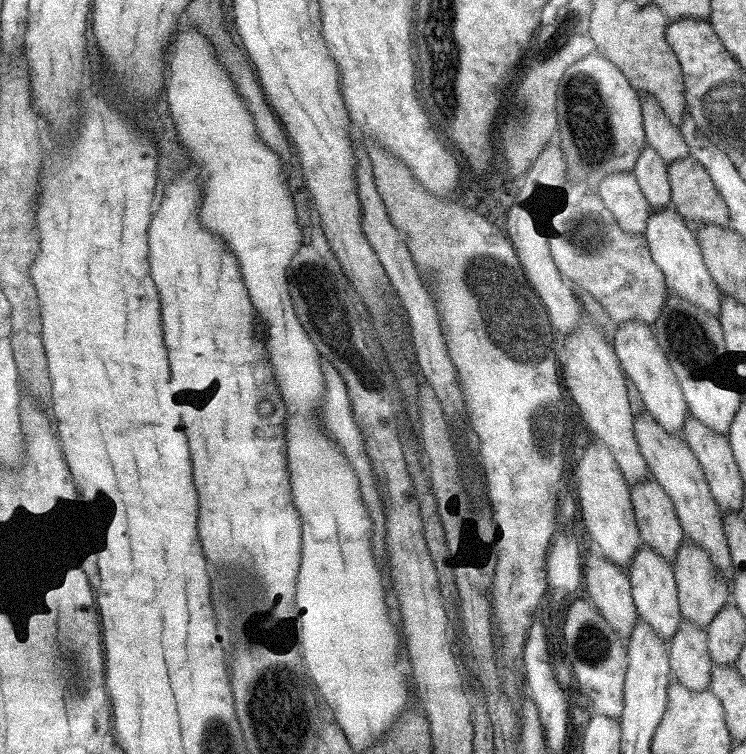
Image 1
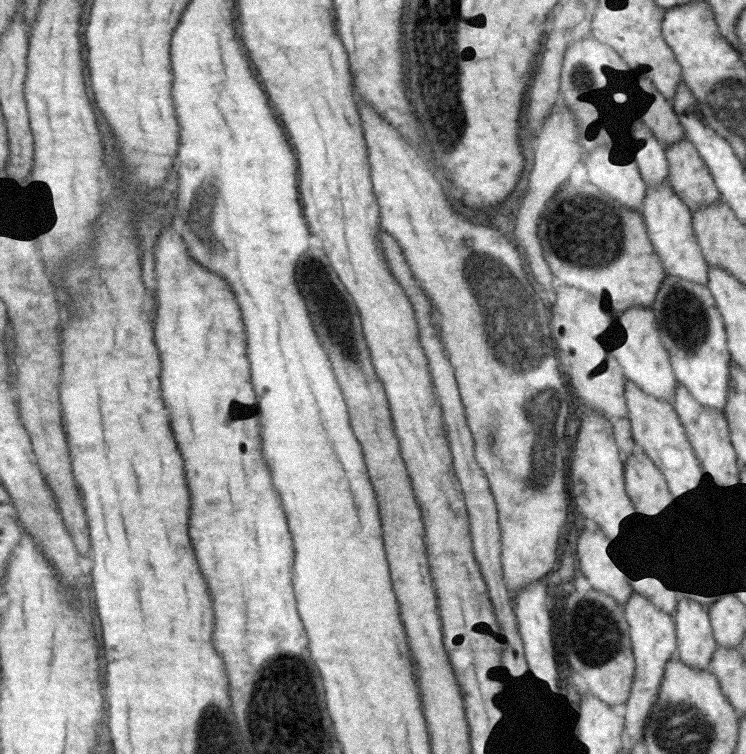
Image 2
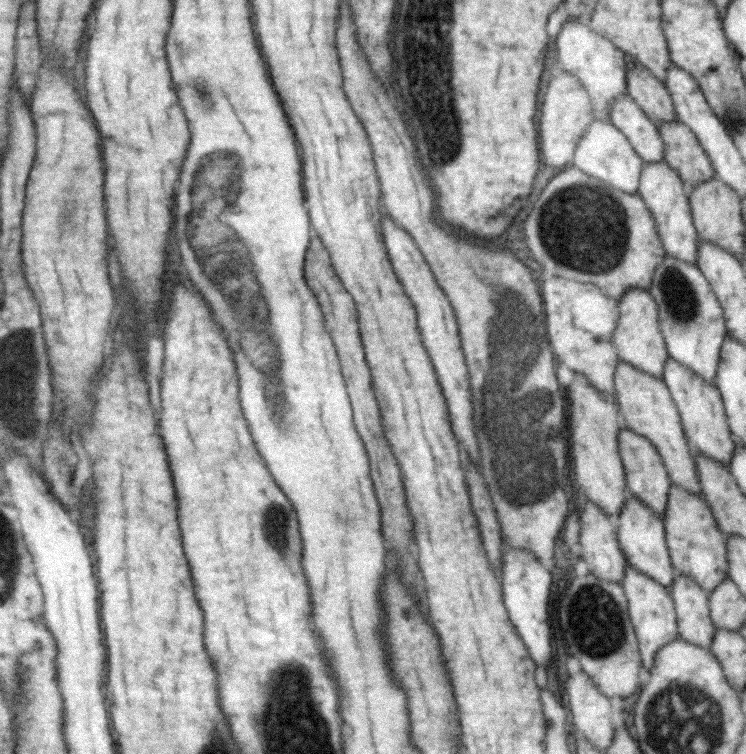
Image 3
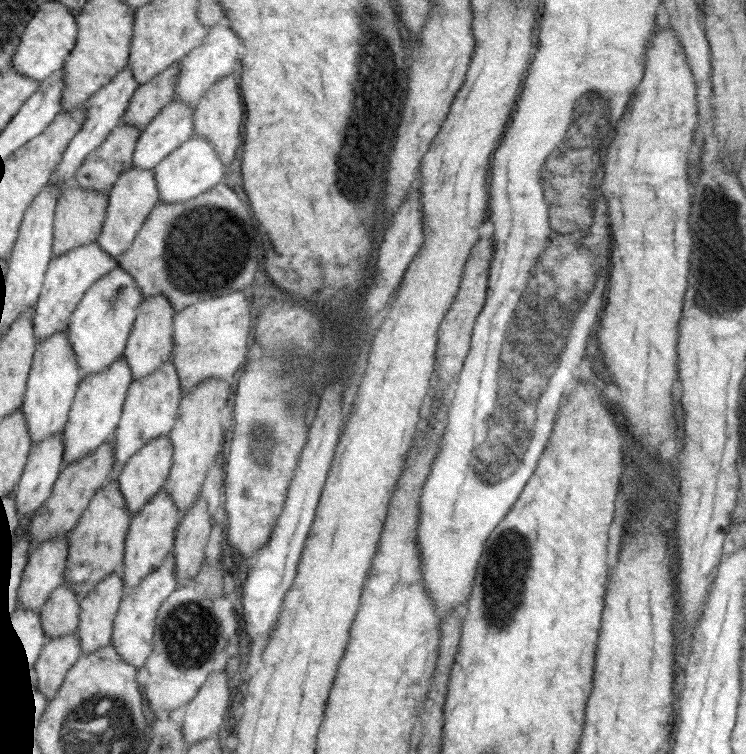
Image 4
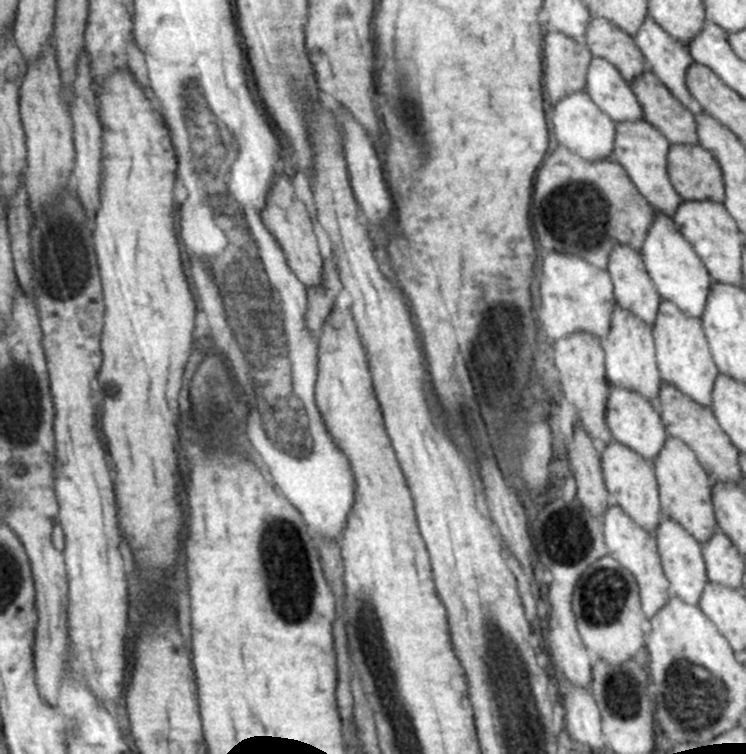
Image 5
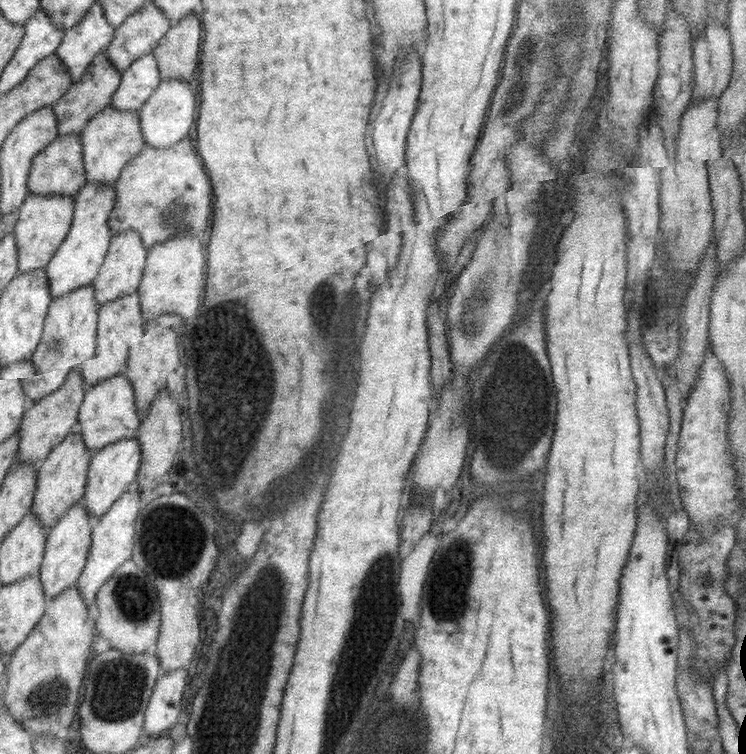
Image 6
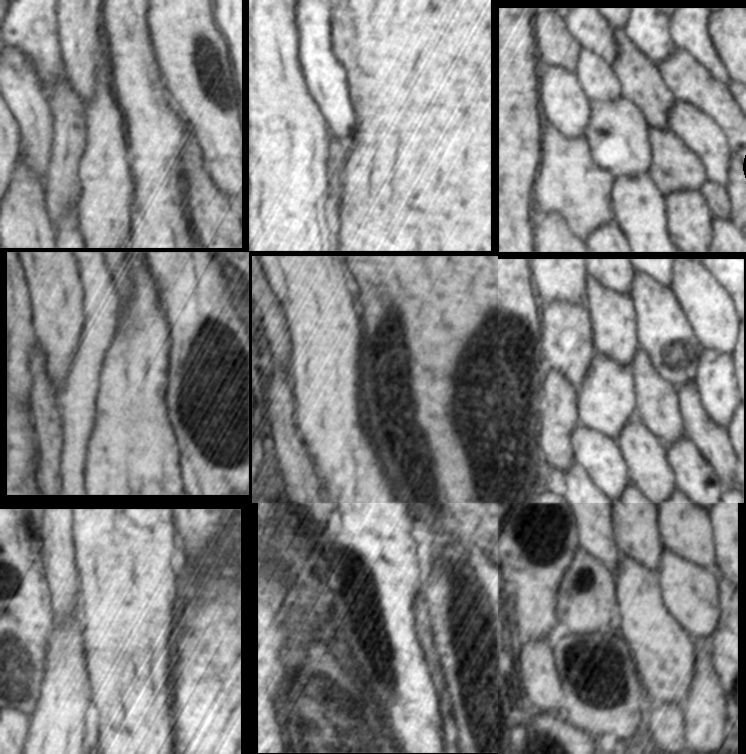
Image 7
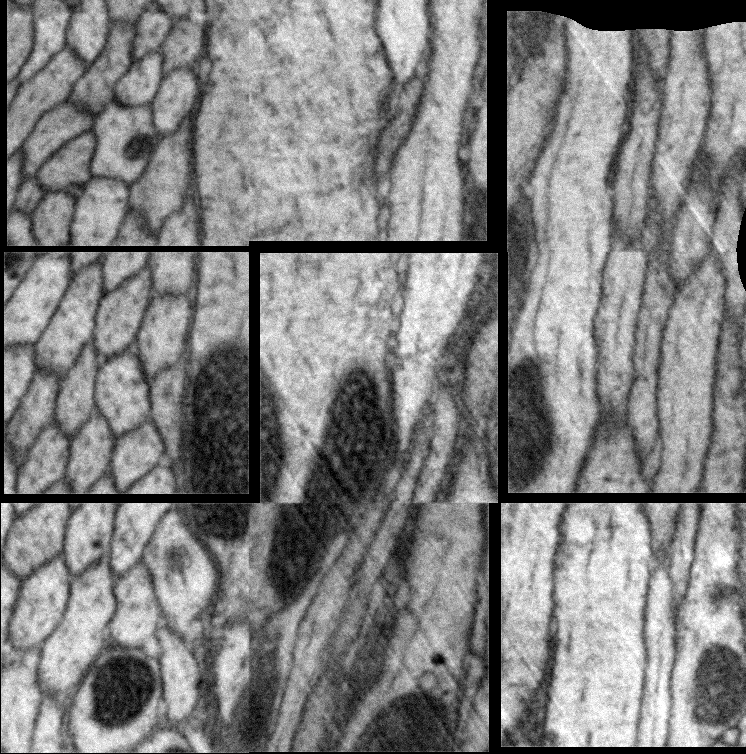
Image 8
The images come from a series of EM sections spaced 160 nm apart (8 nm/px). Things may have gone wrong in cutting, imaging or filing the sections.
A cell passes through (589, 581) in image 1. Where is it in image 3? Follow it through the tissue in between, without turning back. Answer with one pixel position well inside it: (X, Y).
(598, 546)

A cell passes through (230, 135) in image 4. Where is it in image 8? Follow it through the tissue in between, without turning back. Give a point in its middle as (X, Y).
(184, 45)

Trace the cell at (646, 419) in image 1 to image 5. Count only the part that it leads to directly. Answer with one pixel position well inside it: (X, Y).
(628, 350)

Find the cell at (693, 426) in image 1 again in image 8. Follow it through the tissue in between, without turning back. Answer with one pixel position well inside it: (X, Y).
(57, 350)

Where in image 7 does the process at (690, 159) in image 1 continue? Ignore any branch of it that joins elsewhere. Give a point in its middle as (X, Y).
(641, 82)

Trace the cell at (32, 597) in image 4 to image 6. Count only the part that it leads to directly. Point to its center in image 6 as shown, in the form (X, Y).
(14, 498)

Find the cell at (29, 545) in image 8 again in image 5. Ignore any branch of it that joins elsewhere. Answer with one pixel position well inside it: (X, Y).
(724, 564)

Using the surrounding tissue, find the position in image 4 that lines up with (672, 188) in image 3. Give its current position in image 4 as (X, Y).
(117, 211)

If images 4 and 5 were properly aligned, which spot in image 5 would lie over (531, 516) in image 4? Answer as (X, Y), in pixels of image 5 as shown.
(256, 491)

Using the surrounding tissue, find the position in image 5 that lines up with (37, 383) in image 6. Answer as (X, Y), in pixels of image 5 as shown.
(698, 373)

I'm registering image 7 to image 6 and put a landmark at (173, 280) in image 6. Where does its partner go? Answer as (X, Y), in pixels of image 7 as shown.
(560, 287)

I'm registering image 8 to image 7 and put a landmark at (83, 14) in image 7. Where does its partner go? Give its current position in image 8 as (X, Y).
(645, 59)

